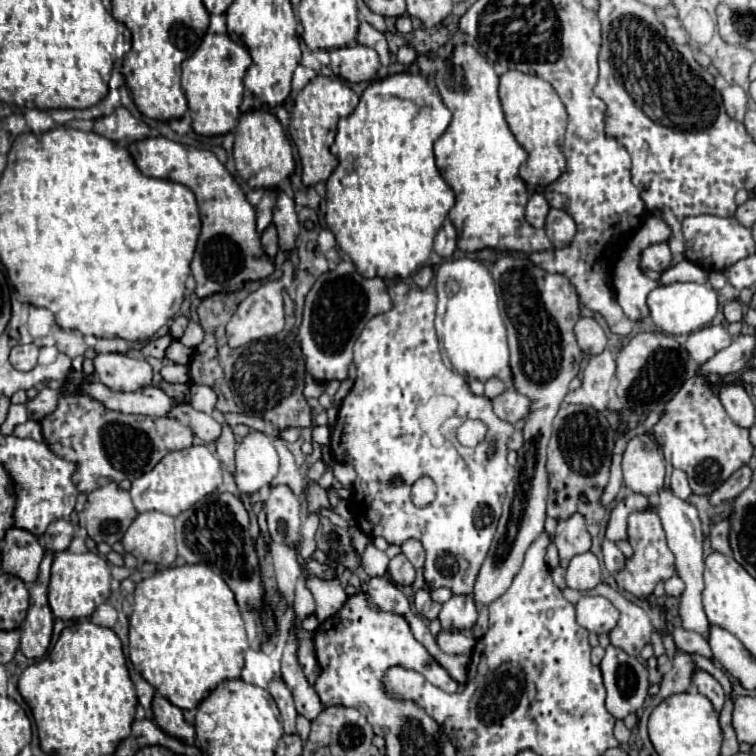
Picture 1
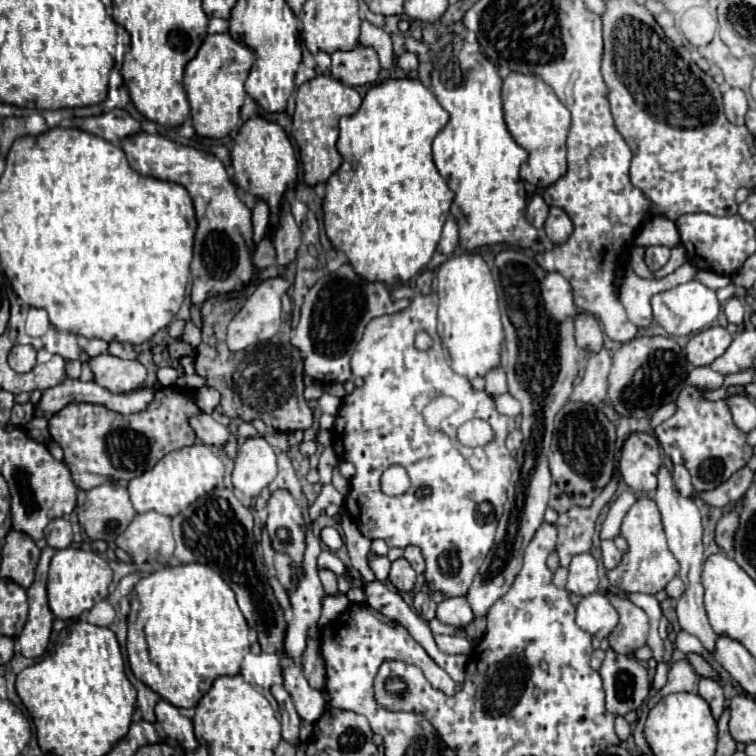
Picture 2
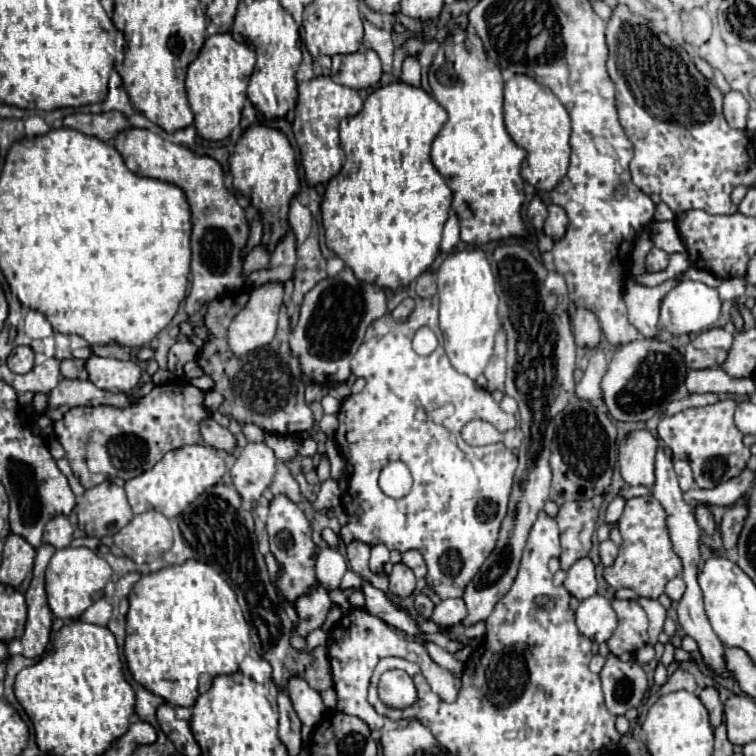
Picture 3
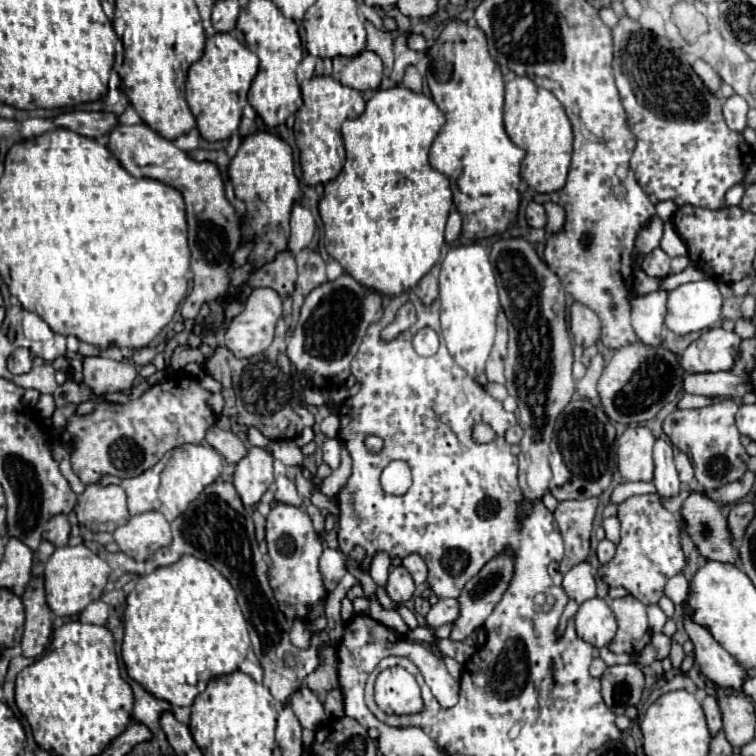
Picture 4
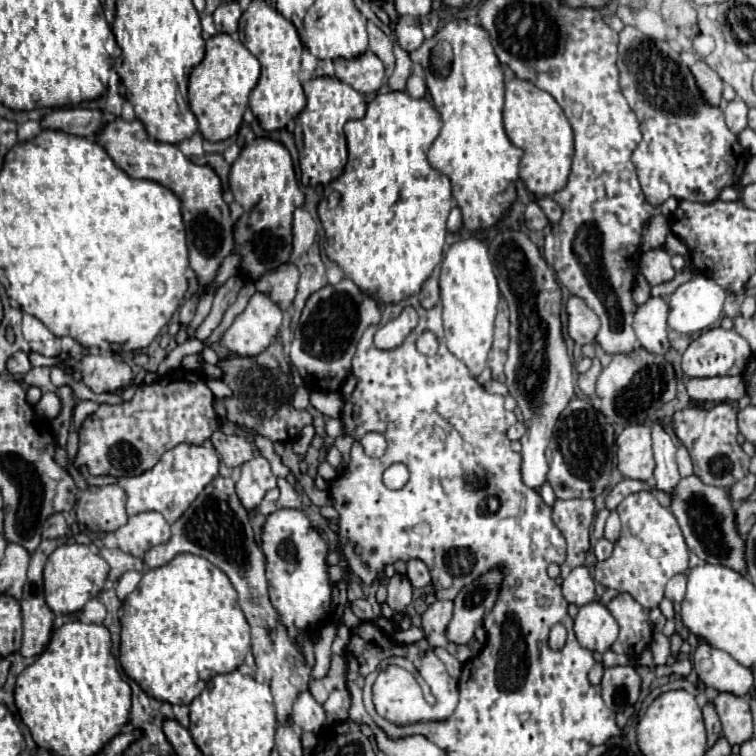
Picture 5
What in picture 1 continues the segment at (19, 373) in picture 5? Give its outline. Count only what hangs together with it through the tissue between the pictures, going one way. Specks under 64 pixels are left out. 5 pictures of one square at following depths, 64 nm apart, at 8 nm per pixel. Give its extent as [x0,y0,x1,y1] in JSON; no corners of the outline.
[10,344,38,372]

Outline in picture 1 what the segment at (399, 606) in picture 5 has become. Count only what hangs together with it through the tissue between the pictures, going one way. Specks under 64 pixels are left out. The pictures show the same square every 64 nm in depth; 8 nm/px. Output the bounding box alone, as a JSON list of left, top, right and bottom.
[388,554,414,586]

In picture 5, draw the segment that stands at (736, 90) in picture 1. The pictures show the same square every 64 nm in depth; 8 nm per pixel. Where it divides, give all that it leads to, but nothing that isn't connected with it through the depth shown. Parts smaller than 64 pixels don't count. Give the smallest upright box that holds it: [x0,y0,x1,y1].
[724,98,748,134]

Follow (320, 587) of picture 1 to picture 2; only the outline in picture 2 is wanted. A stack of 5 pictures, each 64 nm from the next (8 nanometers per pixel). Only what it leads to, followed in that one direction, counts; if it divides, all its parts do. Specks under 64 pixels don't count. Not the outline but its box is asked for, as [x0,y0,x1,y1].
[318,594,350,628]

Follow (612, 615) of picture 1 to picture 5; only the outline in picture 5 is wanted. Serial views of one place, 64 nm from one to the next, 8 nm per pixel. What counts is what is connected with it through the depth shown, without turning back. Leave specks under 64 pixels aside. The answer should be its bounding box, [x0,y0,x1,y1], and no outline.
[574,602,618,654]

